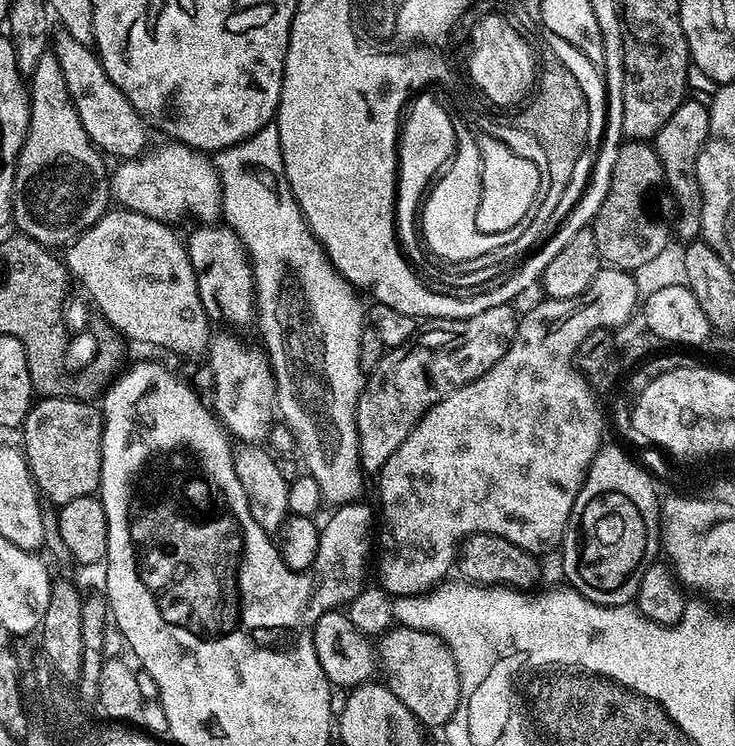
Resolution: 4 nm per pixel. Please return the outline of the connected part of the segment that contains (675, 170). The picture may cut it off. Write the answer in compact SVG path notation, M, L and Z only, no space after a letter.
M692 98L685 99L684 103L678 106L678 110L670 114L668 121L656 131L654 137L654 147L662 162L667 191L672 191L672 196L680 207L680 217L677 218L676 224L674 220L674 232L684 242L697 239L701 235L702 194L698 186L696 163L707 137L708 104L699 104Z

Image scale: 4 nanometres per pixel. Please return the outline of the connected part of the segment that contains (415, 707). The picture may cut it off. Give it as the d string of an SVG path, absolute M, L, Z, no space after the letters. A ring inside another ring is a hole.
M403 626L393 627L378 640L378 660L388 671L387 687L392 689L420 721L425 729L440 728L451 721L460 701L462 677L454 662L454 654L442 638L433 632L423 632Z

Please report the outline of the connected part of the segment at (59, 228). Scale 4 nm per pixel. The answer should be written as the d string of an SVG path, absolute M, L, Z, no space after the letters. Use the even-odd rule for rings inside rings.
M47 50L42 54L42 58L38 61L38 66L35 67L32 76L30 77L30 111L28 113L28 133L24 135L24 144L20 147L18 158L16 159L16 177L14 178L14 190L12 191L12 219L15 227L23 235L28 236L32 240L45 246L61 246L67 245L69 242L76 239L80 233L84 232L92 224L97 224L100 217L110 208L109 195L109 173L104 172L104 160L99 148L93 144L91 138L86 134L86 126L82 126L82 122L78 118L78 110L74 106L74 102L70 98L70 90L66 90L66 78L62 78L62 66L58 64L58 58L55 51Z

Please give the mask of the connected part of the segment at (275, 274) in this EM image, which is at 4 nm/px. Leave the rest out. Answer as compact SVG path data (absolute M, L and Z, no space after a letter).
M275 123L267 124L250 138L215 153L214 163L221 182L222 211L224 210L225 216L223 219L226 221L227 227L233 228L240 235L240 240L247 248L252 261L252 273L256 279L258 314L260 323L262 322L262 328L266 332L266 344L269 350L267 350L267 353L276 378L276 408L278 409L279 419L294 434L297 449L302 453L302 456L304 452L304 458L302 457L303 467L317 480L321 489L328 490L328 487L333 483L332 488L336 491L337 498L340 499L338 501L347 501L349 499L348 488L358 487L360 484L359 476L362 476L360 443L358 442L358 430L356 429L356 407L358 406L358 398L362 394L366 383L366 369L360 364L360 339L362 338L362 330L366 327L366 304L360 301L361 293L337 272L336 267L328 259L328 253L321 248L316 235L309 230L302 210L290 190L290 182L286 178L286 170L282 162L282 146L280 145Z

